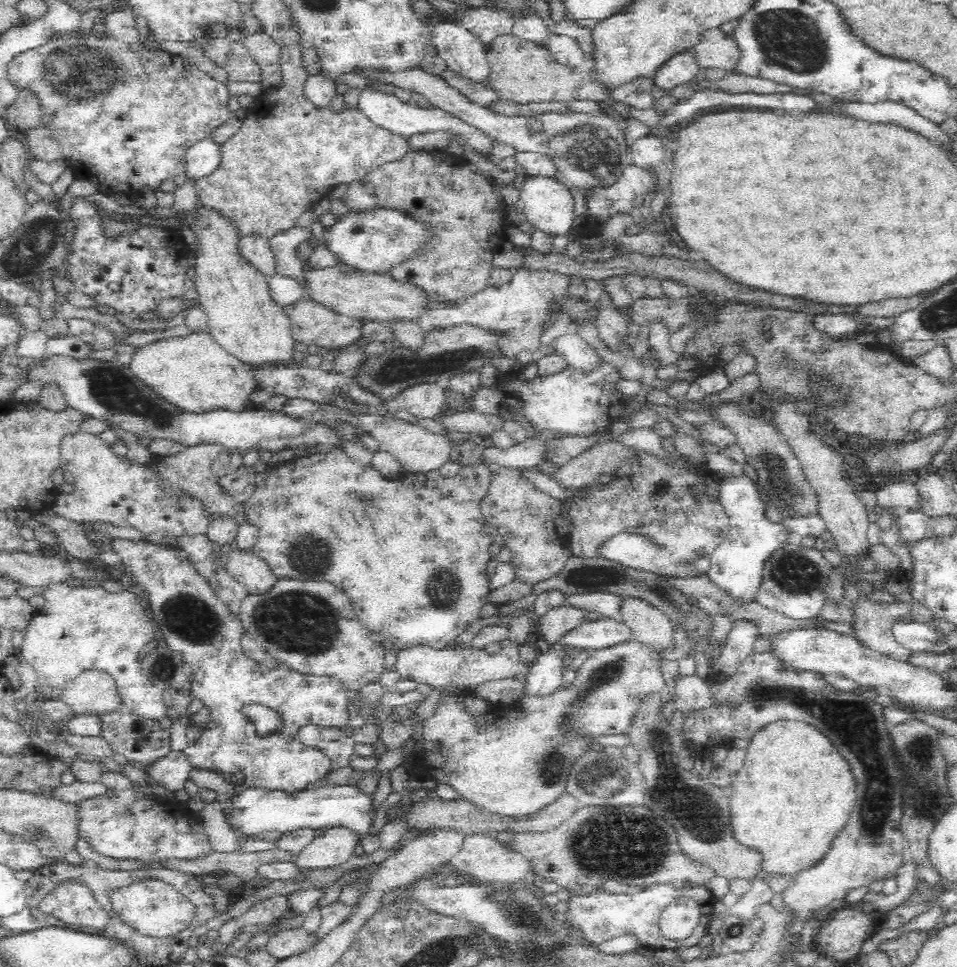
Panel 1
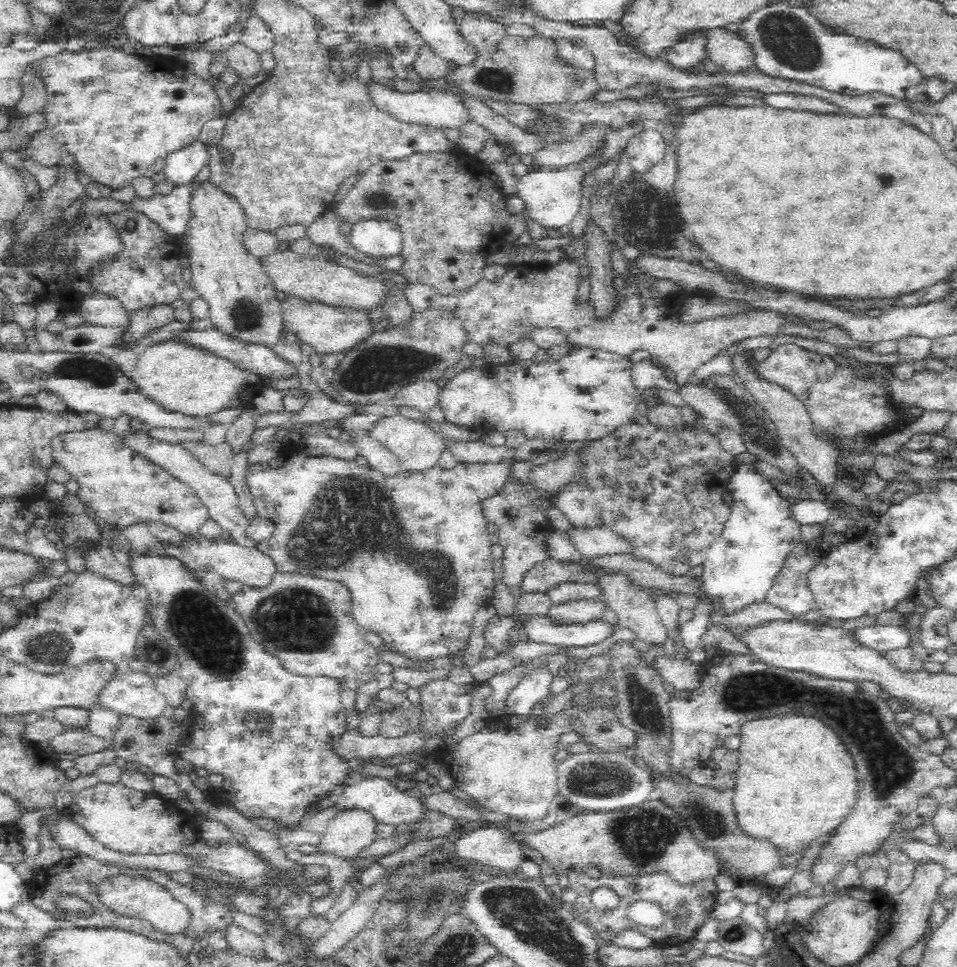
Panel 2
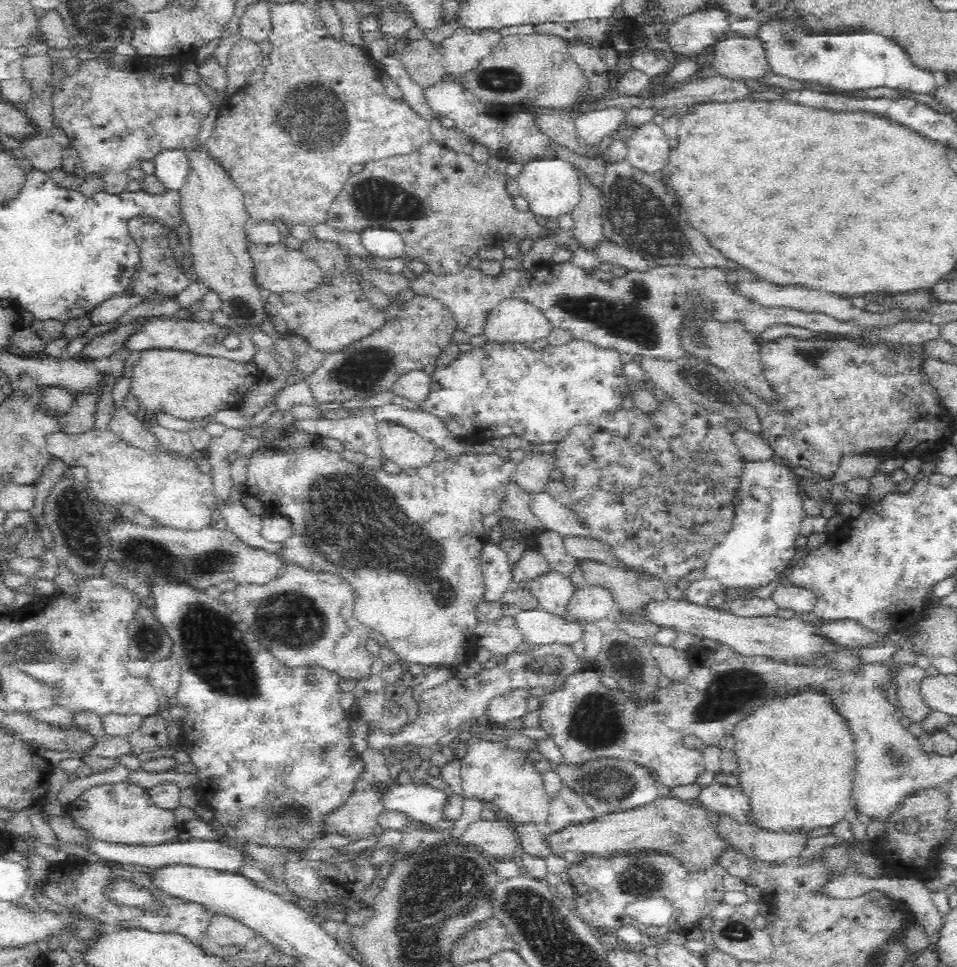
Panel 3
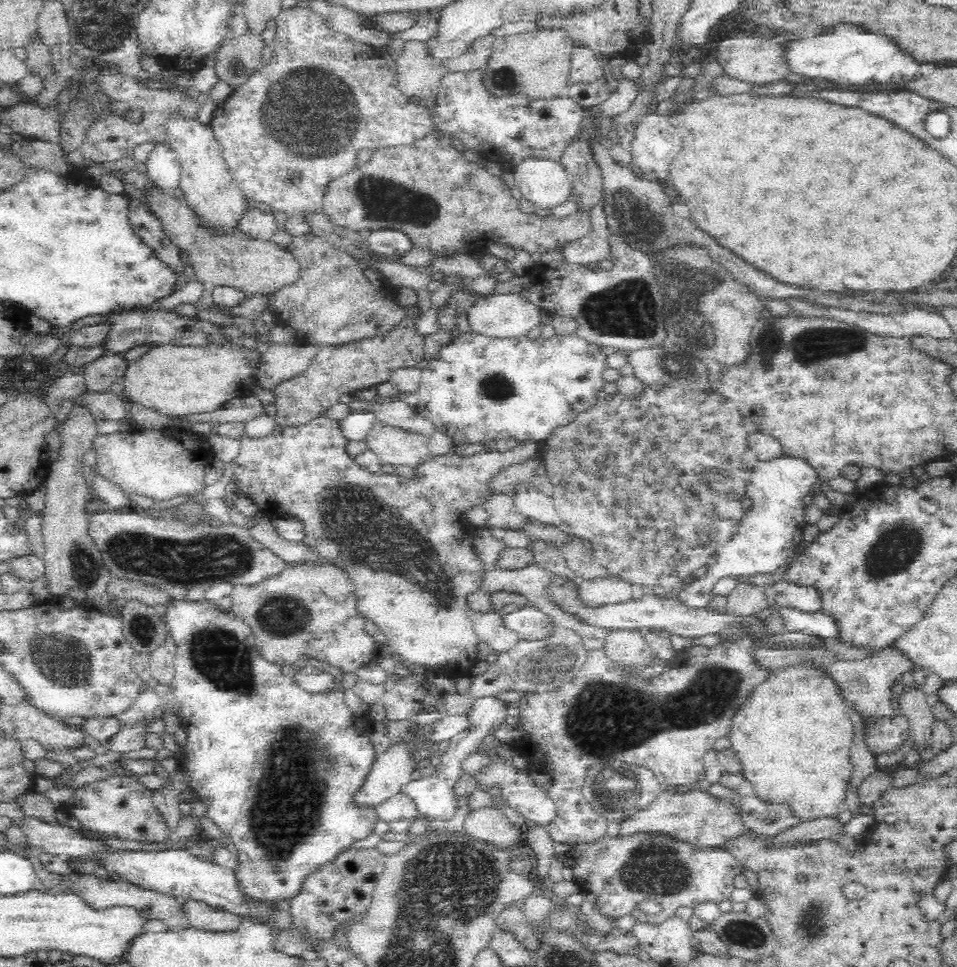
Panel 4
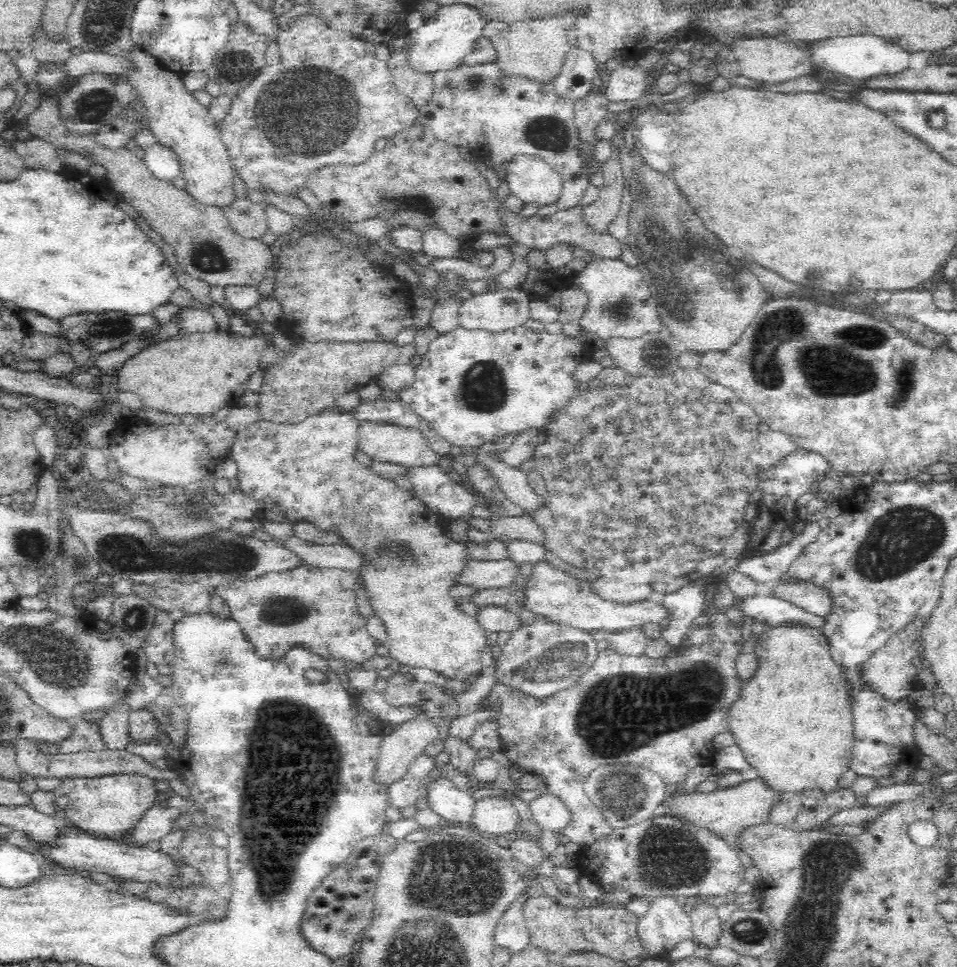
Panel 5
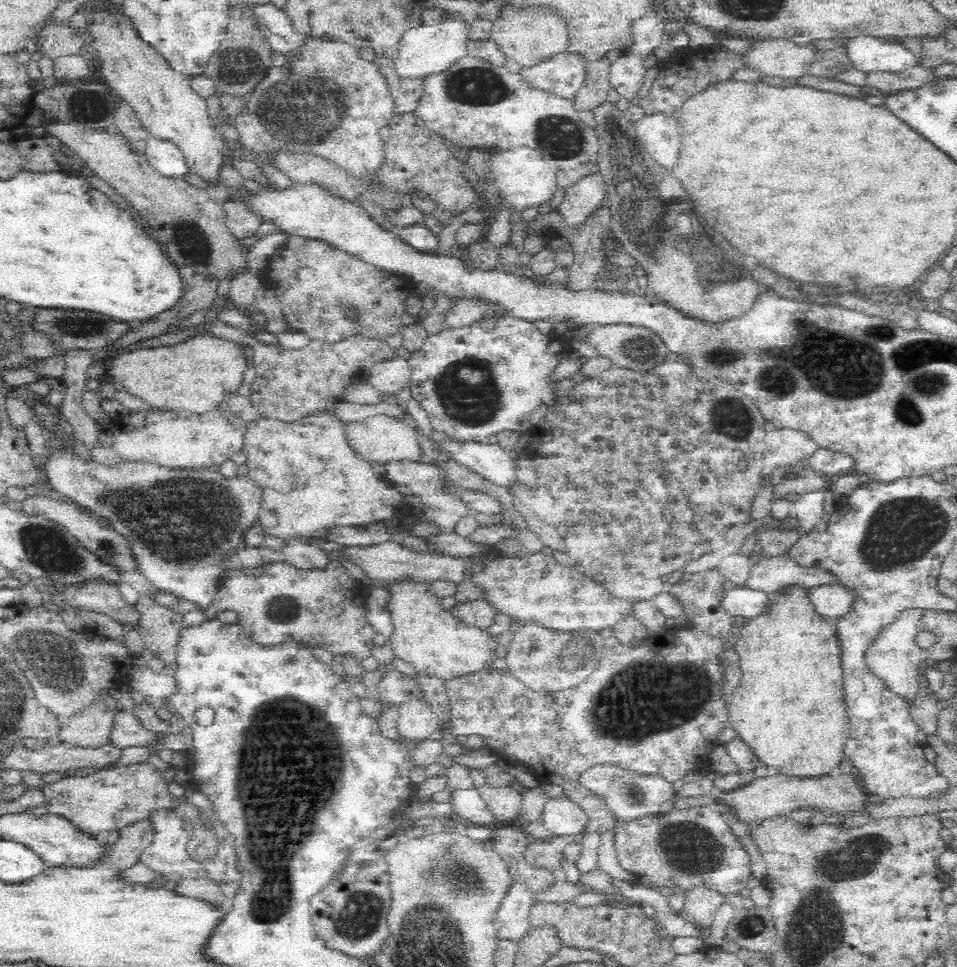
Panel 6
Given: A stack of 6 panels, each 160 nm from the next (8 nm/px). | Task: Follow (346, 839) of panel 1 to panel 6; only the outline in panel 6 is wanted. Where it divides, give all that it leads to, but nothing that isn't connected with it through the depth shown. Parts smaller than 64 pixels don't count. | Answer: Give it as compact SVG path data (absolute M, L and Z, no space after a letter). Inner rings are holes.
M413 698L400 704L397 730L402 738L421 743L440 732L439 720L428 701Z

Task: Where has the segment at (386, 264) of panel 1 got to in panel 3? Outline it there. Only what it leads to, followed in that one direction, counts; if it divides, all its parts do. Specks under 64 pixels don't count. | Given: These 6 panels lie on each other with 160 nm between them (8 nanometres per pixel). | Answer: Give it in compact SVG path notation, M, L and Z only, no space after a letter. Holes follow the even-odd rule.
M368 228L364 229L359 236L366 250L376 259L389 260L406 253L404 240L398 232Z

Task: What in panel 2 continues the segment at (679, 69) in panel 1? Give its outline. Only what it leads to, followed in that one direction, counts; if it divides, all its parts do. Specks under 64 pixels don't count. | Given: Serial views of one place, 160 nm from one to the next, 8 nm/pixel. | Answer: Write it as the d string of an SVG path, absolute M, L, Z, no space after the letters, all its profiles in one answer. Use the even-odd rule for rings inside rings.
M707 30L686 32L666 50L668 61L679 69L690 70L706 57Z

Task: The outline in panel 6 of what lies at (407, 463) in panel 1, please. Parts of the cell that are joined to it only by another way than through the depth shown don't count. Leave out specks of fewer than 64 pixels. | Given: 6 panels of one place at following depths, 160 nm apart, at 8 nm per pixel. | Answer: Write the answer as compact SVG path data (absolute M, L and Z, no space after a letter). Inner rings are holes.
M387 414L369 416L361 421L344 421L345 439L364 461L388 464L404 459L420 461L423 456L416 431L405 420Z

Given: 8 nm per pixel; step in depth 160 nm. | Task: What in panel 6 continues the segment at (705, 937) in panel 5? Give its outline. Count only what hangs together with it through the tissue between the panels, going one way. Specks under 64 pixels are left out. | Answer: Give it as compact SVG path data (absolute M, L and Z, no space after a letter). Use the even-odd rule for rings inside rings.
M692 887L681 891L685 898L682 912L699 928L708 930L715 913L725 903L725 896L706 887Z

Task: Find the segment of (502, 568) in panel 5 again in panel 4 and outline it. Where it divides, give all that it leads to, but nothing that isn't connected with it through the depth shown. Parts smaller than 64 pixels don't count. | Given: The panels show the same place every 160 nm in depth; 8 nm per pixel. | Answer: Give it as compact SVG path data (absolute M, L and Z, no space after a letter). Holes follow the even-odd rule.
M535 562L519 569L483 569L478 590L488 594L496 591L518 593L526 598L529 606L538 606L540 612L548 615L554 625L576 630L580 636L592 636L594 632L580 623L573 616L567 615L556 608L543 594L544 587L552 573L540 568Z

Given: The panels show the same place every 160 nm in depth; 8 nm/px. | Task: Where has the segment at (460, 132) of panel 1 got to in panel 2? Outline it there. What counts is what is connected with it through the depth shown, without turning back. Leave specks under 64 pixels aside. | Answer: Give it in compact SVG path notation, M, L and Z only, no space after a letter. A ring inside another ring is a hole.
M374 82L369 83L369 87L374 103L378 104L378 107L382 107L392 113L392 115L398 117L400 120L451 129L460 129L460 127L470 121L470 112L466 108L464 100L458 94L442 90L426 91L426 89L406 93L392 92Z

